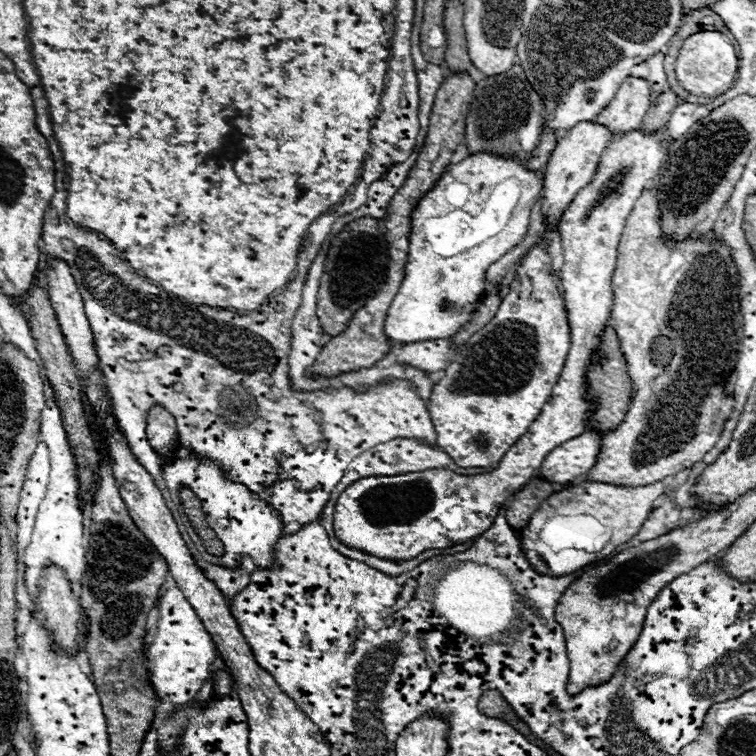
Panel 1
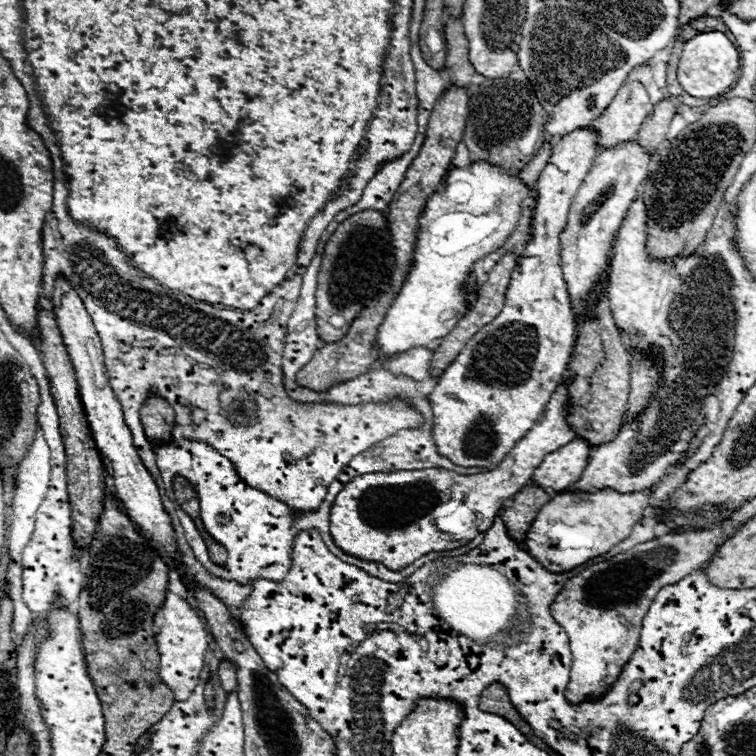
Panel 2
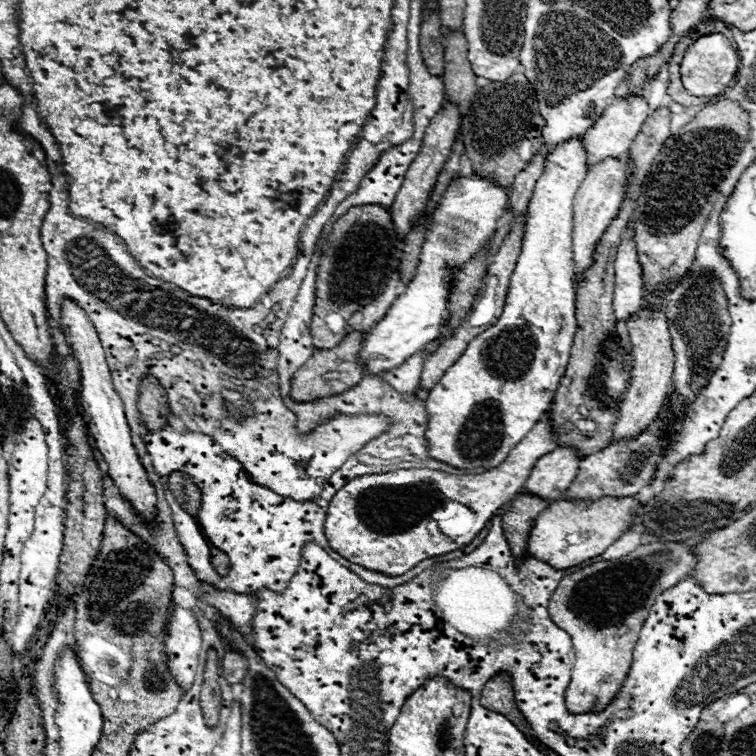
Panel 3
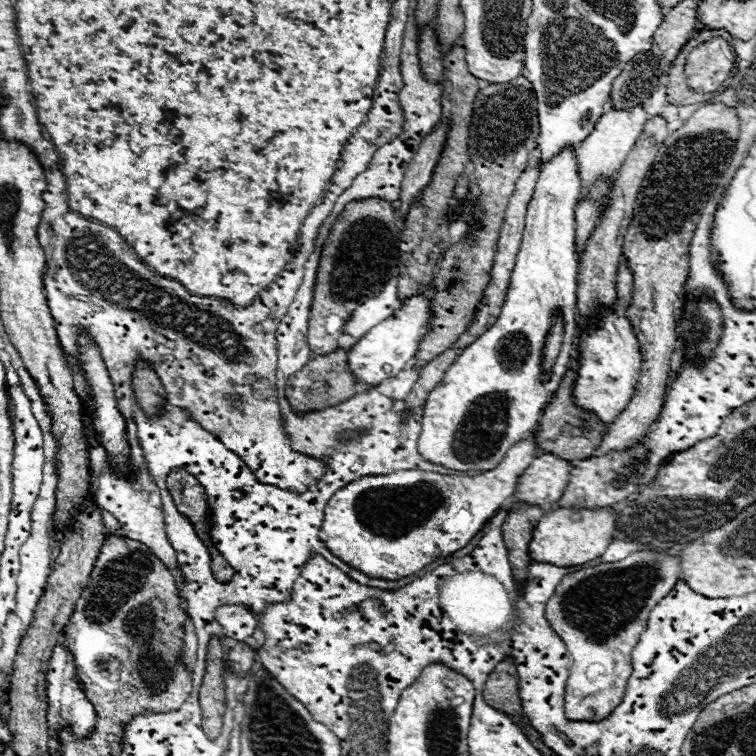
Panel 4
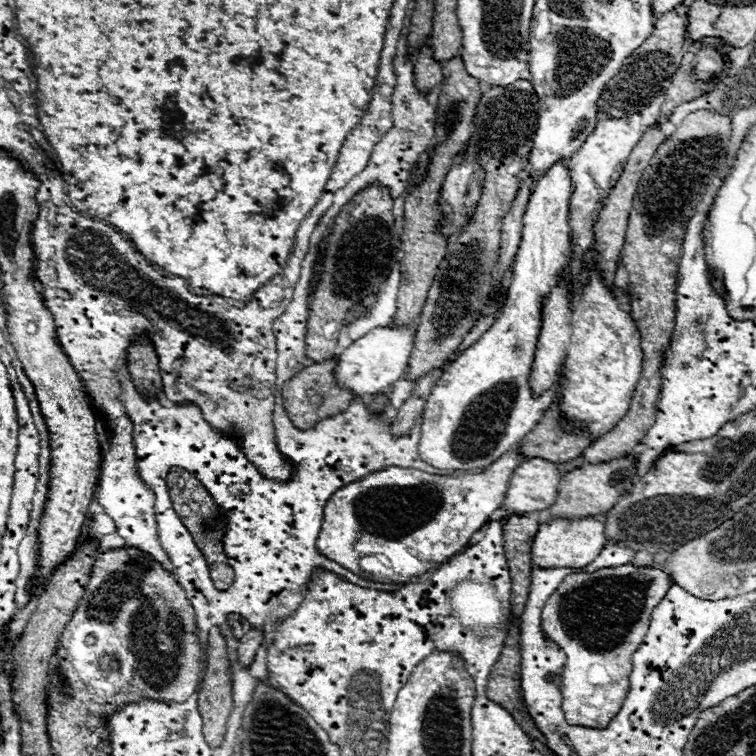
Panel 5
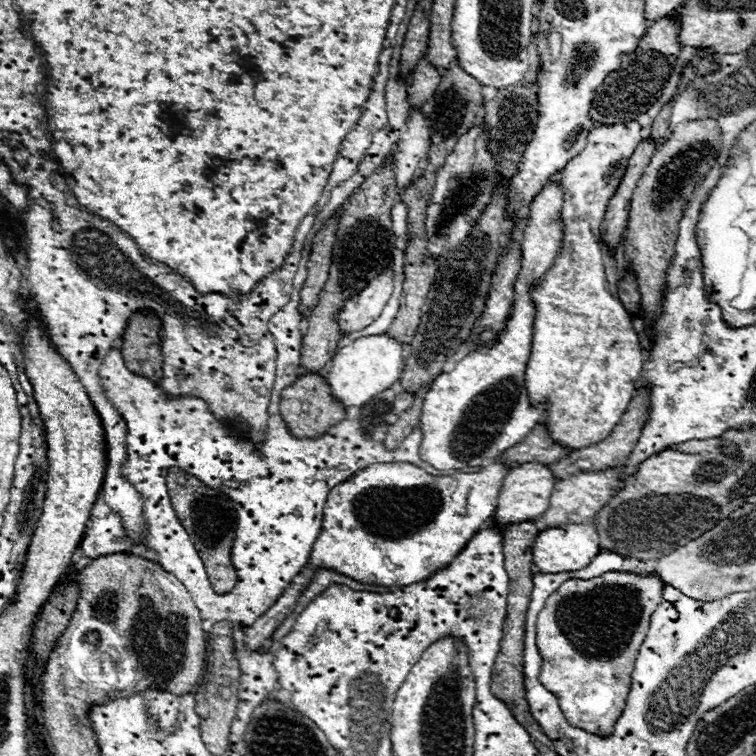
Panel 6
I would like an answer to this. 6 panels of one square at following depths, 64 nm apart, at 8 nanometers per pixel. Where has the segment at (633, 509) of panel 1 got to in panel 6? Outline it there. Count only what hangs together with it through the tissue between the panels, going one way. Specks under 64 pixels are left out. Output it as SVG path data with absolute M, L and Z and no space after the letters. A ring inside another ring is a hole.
M570 524L554 530L544 530L534 542L534 566L540 574L574 572L586 568L598 554L598 536L594 524Z

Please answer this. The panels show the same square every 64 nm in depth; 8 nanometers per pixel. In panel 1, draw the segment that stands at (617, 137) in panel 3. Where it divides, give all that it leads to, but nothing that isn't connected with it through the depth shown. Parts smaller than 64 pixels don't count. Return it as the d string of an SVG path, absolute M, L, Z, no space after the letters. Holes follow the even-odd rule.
M628 76L626 82L622 82L618 94L610 100L602 114L598 114L596 124L606 126L614 136L628 134L640 128L650 104L652 98L646 80Z

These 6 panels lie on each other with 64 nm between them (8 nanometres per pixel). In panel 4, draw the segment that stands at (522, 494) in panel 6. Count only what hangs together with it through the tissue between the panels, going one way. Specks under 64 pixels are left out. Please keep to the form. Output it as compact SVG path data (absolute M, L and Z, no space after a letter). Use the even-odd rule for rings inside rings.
M542 454L530 462L530 466L518 478L518 486L512 494L514 506L516 504L530 504L530 506L550 506L558 502L562 490L566 488L568 474L572 466L566 460L560 460L550 454Z

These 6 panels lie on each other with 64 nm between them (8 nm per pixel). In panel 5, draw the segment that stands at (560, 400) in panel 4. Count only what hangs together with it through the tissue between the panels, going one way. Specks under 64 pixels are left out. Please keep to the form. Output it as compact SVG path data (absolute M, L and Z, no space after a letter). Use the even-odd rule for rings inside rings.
M554 402L546 414L540 418L538 426L526 434L526 438L518 444L518 454L524 460L530 458L544 458L556 464L562 464L566 460L572 460L576 456L580 456L588 446L590 446L590 438L588 434L580 432L576 434L566 434L560 426L558 426L558 402Z

